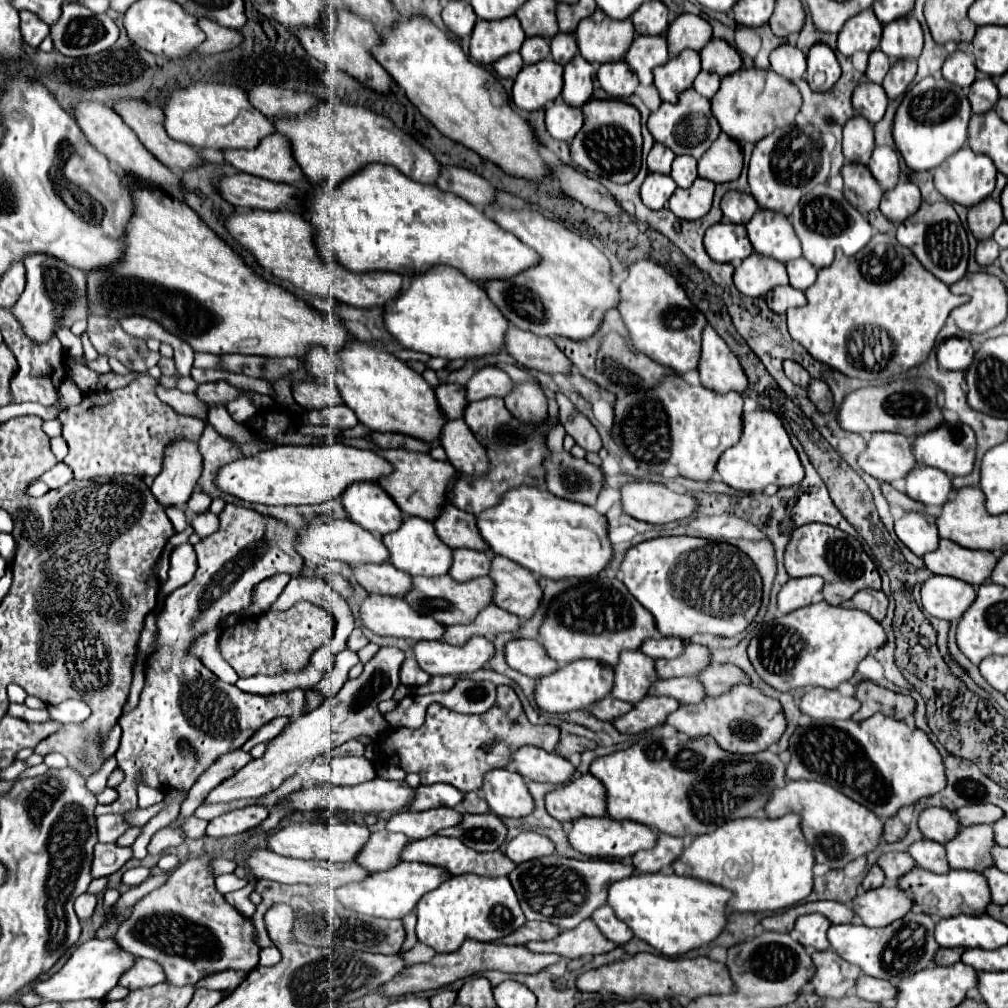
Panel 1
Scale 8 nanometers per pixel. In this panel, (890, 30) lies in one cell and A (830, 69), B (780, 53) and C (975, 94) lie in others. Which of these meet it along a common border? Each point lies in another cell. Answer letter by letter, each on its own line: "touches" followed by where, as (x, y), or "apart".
A: apart
B: apart
C: apart

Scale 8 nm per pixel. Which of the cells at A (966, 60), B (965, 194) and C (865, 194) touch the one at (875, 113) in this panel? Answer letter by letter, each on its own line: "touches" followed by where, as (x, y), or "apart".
A: apart
B: apart
C: apart

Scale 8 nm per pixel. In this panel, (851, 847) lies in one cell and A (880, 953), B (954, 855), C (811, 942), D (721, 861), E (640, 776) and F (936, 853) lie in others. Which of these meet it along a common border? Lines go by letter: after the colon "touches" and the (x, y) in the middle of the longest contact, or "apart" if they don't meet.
A: apart
B: apart
C: apart
D: touches (801, 829)
E: touches (772, 795)
F: apart

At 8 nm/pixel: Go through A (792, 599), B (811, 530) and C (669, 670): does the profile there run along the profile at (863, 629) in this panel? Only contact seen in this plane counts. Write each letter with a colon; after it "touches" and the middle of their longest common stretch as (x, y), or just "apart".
A: touches (795, 610)
B: touches (833, 604)
C: apart

